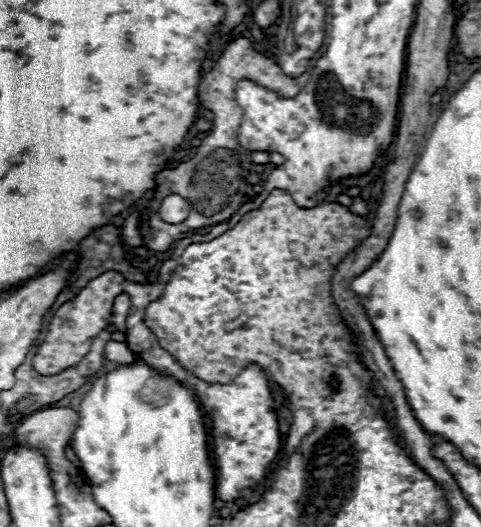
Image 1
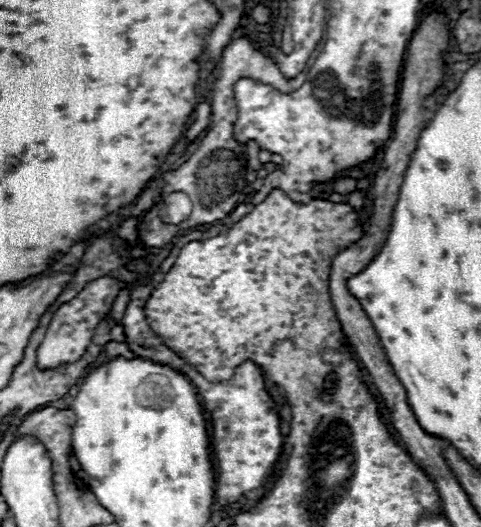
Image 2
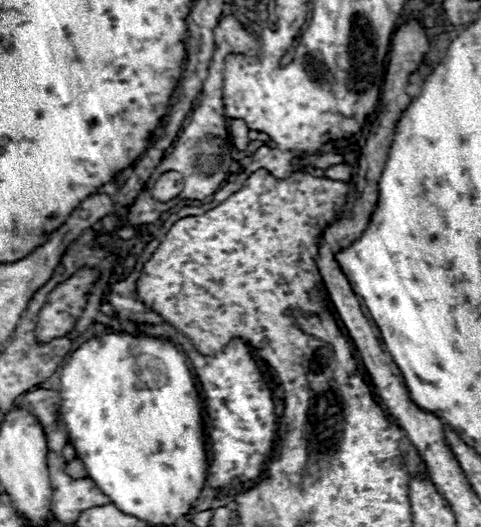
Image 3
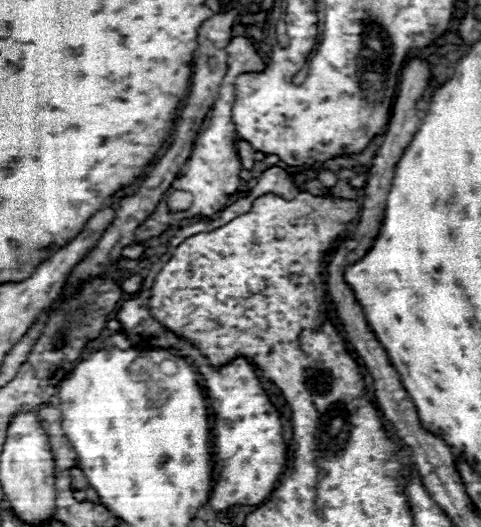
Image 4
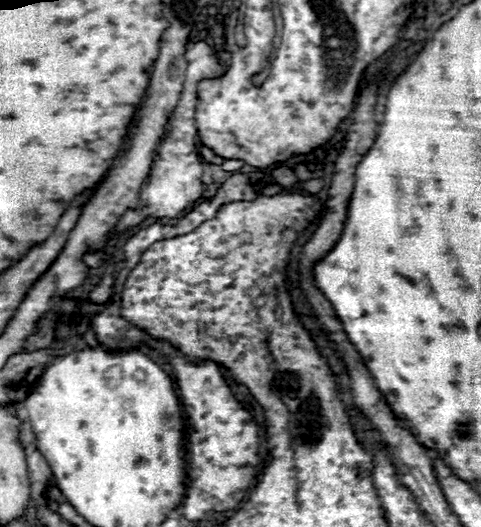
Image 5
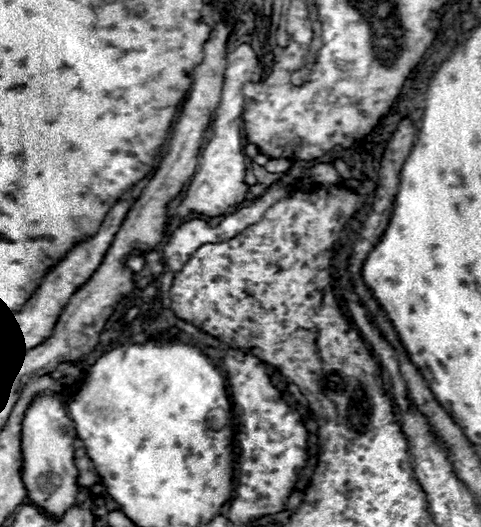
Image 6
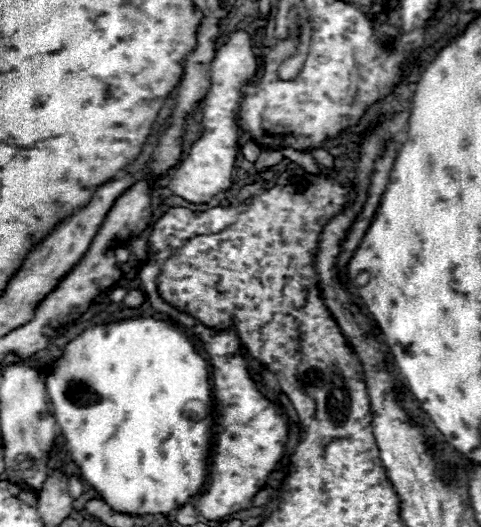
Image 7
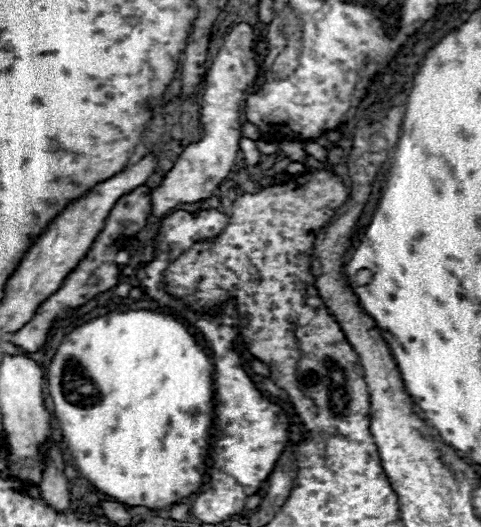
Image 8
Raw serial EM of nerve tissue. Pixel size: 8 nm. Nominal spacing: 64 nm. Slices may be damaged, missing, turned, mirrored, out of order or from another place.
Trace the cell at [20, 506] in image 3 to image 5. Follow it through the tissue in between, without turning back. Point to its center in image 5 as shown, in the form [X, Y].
[0, 478]

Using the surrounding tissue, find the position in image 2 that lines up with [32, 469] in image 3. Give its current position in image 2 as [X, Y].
[38, 487]

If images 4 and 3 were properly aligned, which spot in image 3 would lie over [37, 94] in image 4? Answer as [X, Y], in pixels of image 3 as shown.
[26, 76]

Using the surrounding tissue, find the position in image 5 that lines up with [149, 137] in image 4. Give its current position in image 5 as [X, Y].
[112, 146]

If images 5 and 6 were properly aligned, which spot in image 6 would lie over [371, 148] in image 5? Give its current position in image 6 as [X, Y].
[416, 147]

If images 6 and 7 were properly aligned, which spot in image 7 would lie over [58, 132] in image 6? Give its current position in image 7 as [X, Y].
[50, 116]

